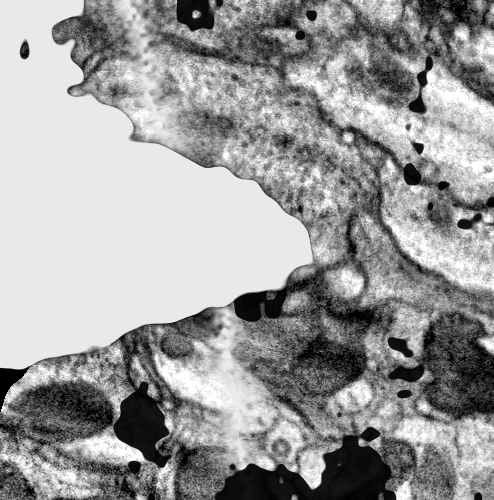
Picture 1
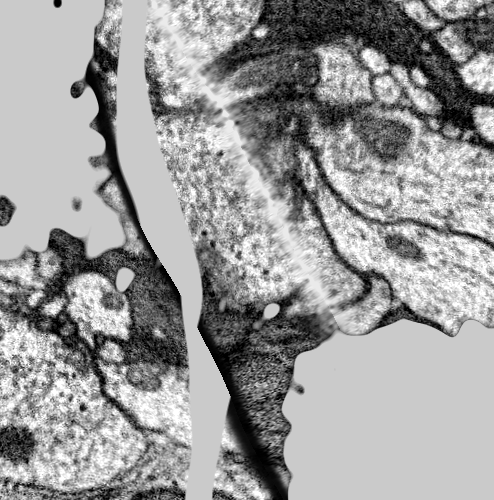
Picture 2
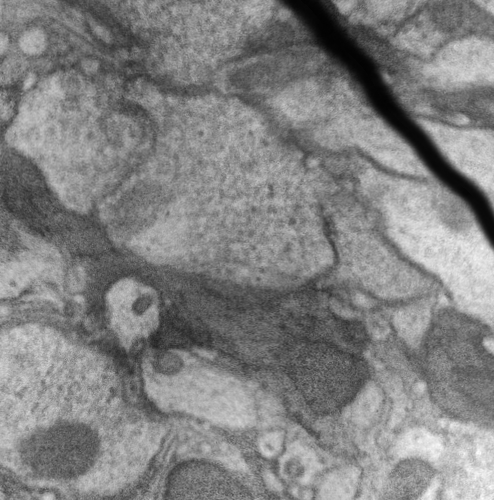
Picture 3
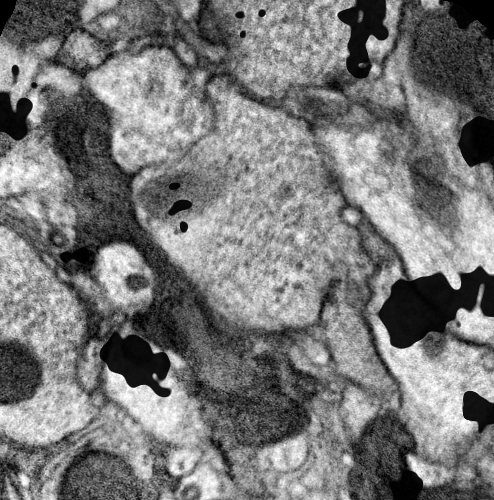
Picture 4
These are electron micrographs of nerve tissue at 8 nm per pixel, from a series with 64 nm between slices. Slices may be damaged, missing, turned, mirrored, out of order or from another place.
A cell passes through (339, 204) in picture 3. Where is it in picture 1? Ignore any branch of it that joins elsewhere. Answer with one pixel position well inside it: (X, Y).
(391, 277)

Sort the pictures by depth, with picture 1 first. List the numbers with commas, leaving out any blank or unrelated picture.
1, 4, 3, 2

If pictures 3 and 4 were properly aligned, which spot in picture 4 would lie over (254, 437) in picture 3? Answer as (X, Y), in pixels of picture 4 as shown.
(172, 453)

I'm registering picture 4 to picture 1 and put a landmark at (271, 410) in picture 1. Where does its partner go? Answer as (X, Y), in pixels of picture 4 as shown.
(197, 454)

